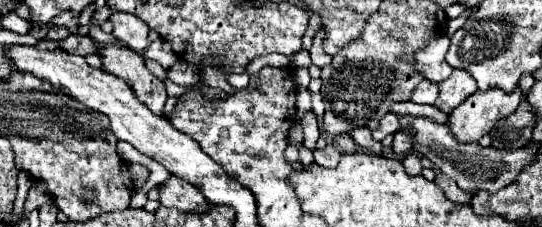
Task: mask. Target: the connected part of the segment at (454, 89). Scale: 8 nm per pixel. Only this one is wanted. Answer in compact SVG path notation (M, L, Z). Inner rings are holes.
M454 70L446 80L438 84L438 88L440 88L440 94L434 106L440 108L444 114L452 112L462 100L466 100L470 94L478 90L472 76L468 76L468 72L464 70Z

